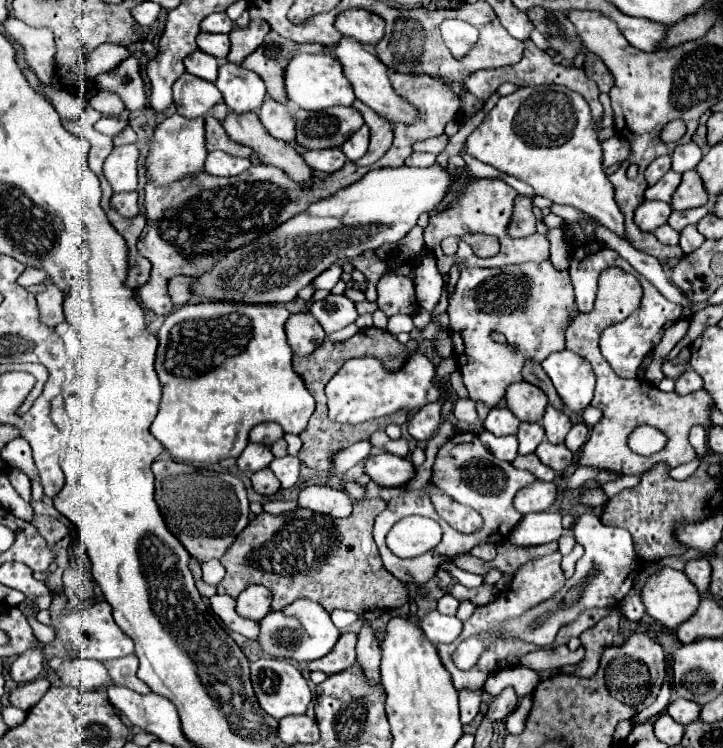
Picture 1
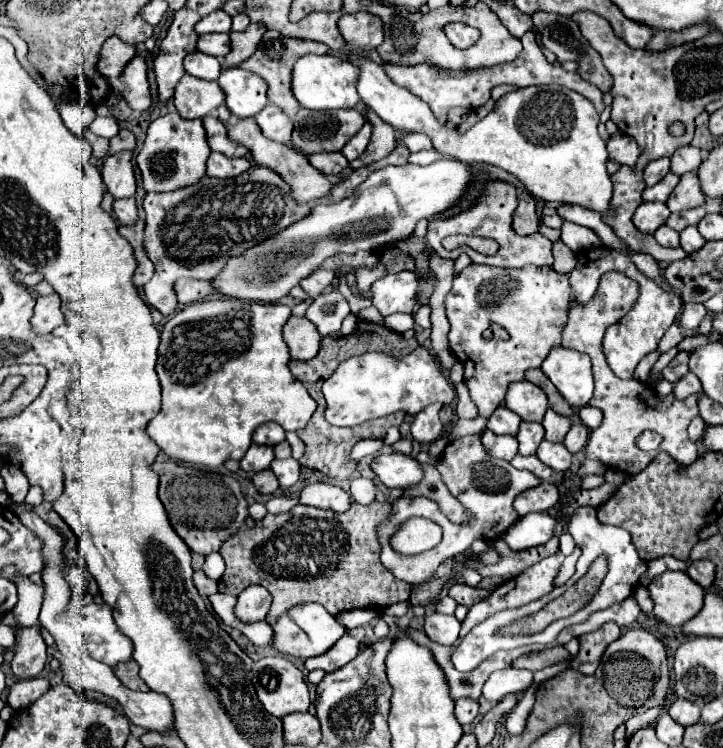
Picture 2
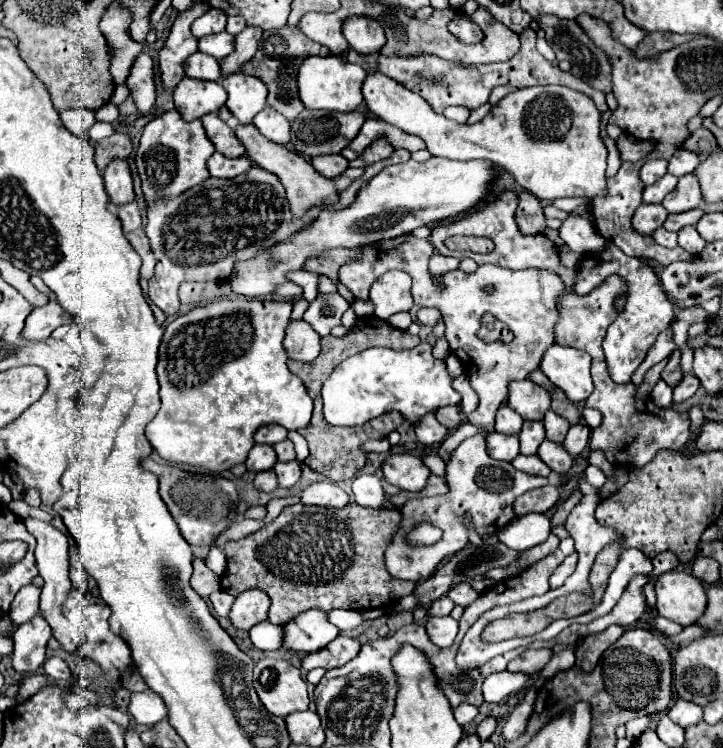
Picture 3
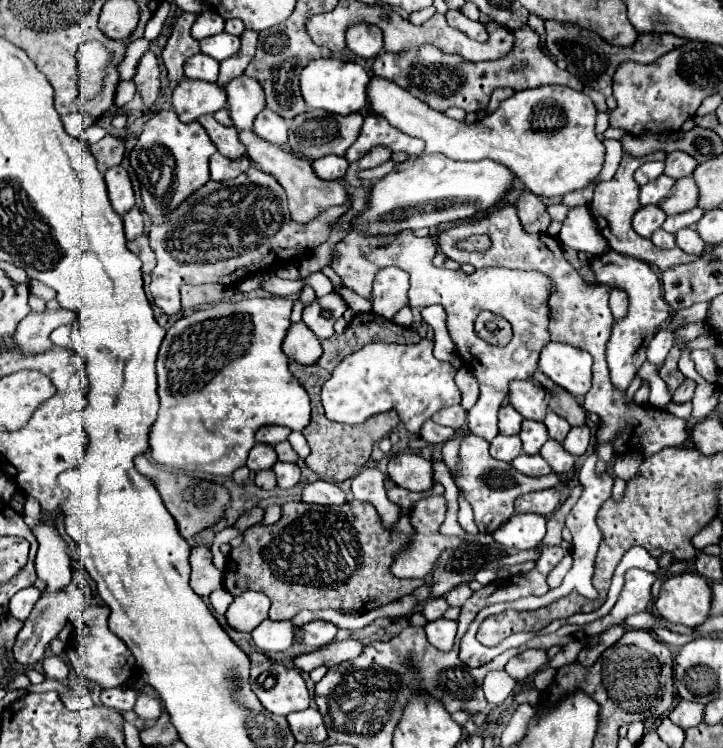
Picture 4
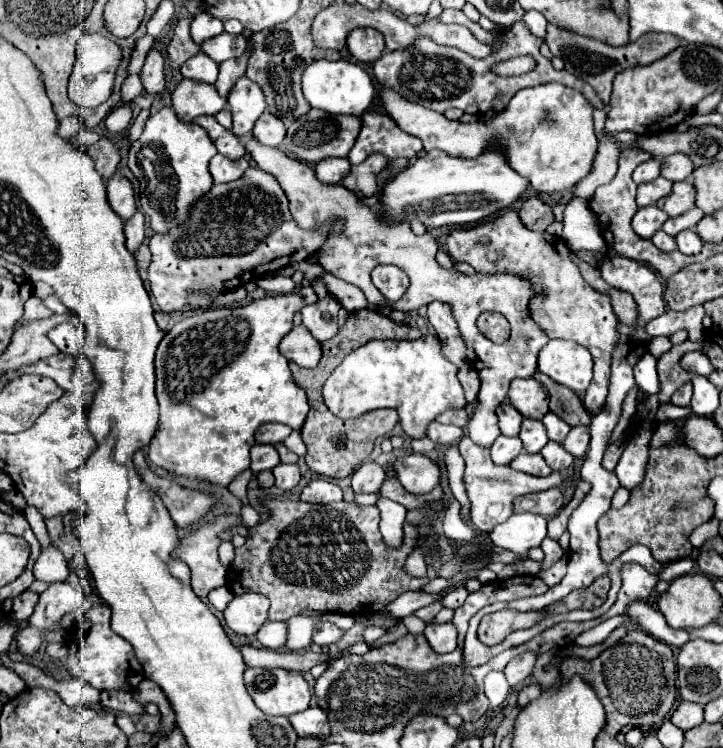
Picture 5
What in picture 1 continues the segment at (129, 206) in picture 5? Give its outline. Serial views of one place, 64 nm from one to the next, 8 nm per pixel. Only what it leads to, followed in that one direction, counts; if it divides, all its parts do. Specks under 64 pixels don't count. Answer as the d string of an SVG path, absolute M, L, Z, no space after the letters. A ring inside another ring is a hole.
M136 144L116 146L104 162L104 176L114 192L136 190L138 184L138 148Z

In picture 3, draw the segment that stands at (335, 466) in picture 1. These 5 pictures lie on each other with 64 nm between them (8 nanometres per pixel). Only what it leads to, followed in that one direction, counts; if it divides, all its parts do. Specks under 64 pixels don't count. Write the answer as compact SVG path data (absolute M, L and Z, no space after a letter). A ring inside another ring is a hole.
M386 438L382 440L368 440L362 444L362 452L364 454L372 454L372 452L388 452L390 450L390 444Z

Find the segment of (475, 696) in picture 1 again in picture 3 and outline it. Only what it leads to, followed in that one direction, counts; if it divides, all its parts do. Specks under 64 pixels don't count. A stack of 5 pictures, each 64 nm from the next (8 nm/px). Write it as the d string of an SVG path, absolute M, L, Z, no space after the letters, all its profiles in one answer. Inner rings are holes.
M460 704L458 708L454 708L454 718L458 720L458 724L466 726L468 722L472 722L478 714L478 708L474 708L472 704Z

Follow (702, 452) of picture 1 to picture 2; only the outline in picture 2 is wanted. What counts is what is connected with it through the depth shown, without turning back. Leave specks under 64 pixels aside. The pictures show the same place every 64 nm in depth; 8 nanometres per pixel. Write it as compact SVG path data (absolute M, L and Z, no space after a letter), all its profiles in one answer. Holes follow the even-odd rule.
M694 418L692 424L690 424L690 428L688 428L688 432L690 432L690 440L692 440L692 442L700 442L702 436L704 436L704 430L706 430L704 420L702 420L702 418Z

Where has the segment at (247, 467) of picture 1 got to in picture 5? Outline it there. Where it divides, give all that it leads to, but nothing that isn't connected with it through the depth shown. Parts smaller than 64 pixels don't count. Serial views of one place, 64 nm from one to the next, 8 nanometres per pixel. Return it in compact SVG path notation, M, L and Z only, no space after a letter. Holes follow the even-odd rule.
M254 444L250 450L250 470L254 474L262 470L272 470L280 462L278 452L270 444Z

